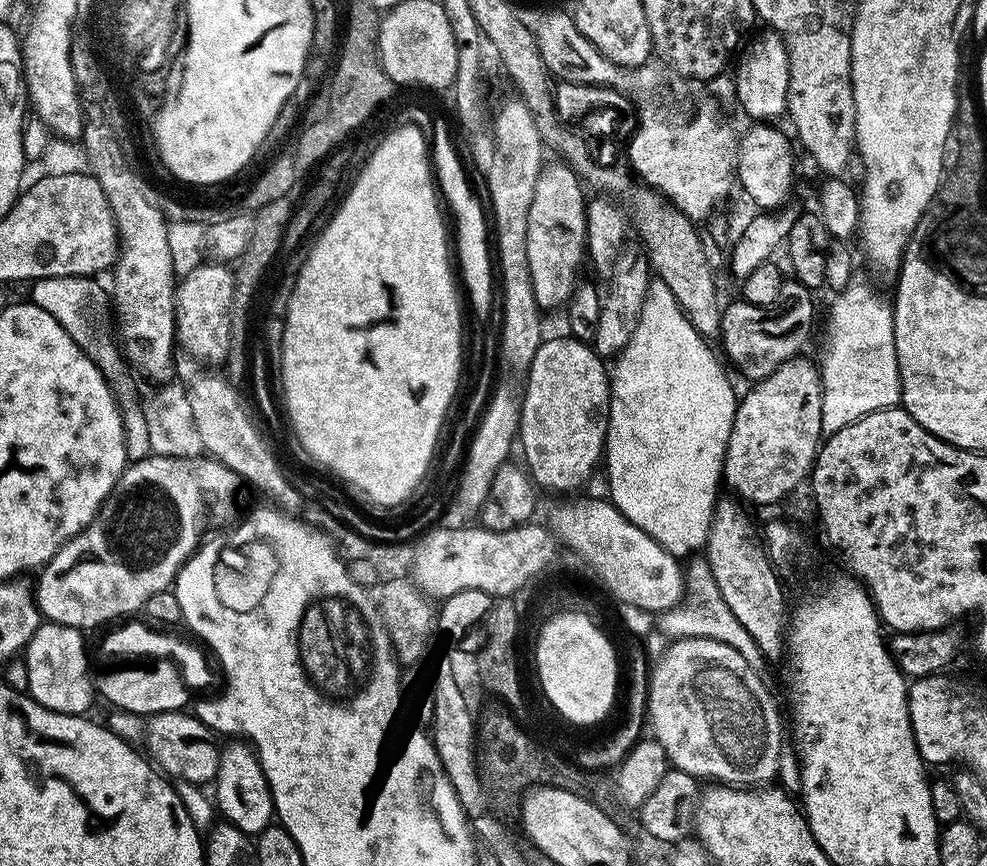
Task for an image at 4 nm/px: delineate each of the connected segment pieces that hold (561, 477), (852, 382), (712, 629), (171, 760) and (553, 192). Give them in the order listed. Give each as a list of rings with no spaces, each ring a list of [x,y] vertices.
[[[565,338],[565,340],[545,339],[541,344],[538,354],[532,363],[532,369],[526,377],[527,388],[524,391],[524,412],[521,414],[520,431],[518,444],[524,447],[524,456],[528,459],[527,467],[530,469],[530,476],[541,489],[548,492],[568,492],[564,494],[576,494],[580,487],[591,478],[596,472],[596,467],[601,467],[606,456],[606,445],[608,442],[608,423],[610,422],[610,410],[612,409],[612,381],[610,379],[610,368],[607,363],[596,352],[595,347],[584,344],[580,340]]]
[[[857,270],[850,278],[850,286],[835,297],[832,313],[828,316],[828,349],[824,352],[822,379],[824,382],[824,401],[822,402],[822,422],[825,437],[854,426],[862,418],[887,408],[899,408],[904,391],[900,381],[898,350],[896,349],[896,314],[891,303],[880,297],[872,276],[867,271]]]
[[[696,556],[688,563],[684,568],[684,597],[674,609],[661,613],[657,617],[657,633],[670,642],[678,640],[722,642],[724,645],[737,650],[746,662],[755,667],[758,662],[757,643],[747,633],[746,628],[742,626],[738,618],[735,618],[730,606],[726,605],[726,600],[722,598],[718,584],[714,580],[713,568],[710,566],[707,557]]]
[[[183,711],[167,712],[161,716],[151,717],[146,724],[149,752],[147,755],[155,761],[159,771],[167,774],[173,781],[208,786],[215,781],[220,769],[222,748],[221,745],[216,745],[217,733],[206,727],[195,715],[188,715],[187,711]]]
[[[566,164],[549,165],[538,180],[534,206],[530,206],[530,226],[528,227],[528,261],[534,282],[534,294],[542,310],[563,309],[572,299],[580,276],[580,263],[585,263],[588,247],[588,198],[579,177]]]

